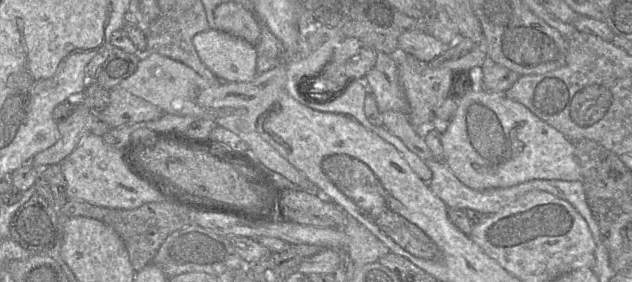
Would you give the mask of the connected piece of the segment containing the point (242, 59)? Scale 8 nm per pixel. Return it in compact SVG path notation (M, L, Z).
M209 28L193 37L201 61L221 80L250 82L257 75L257 50L241 38Z

